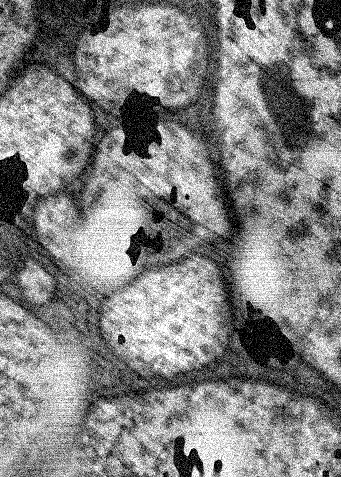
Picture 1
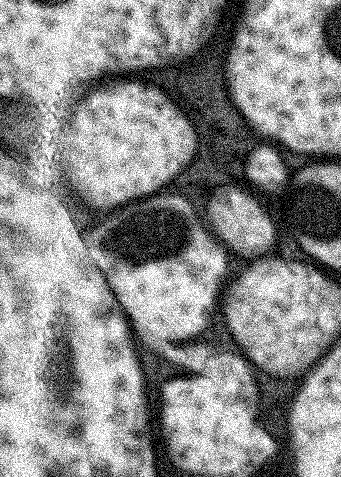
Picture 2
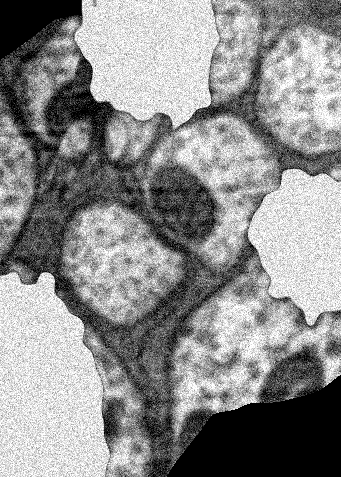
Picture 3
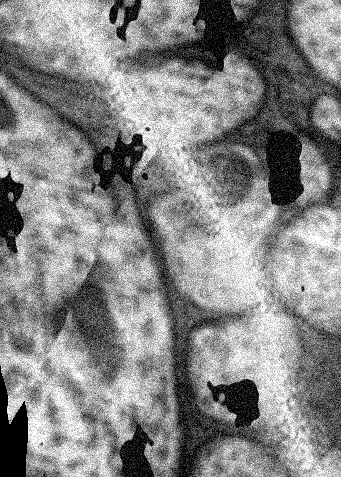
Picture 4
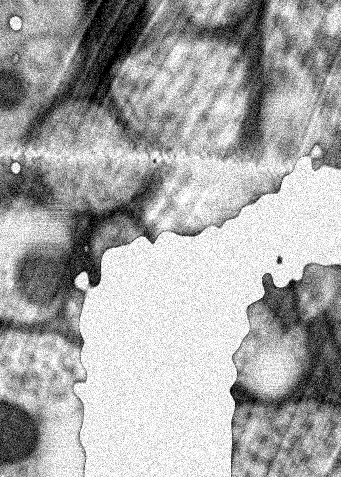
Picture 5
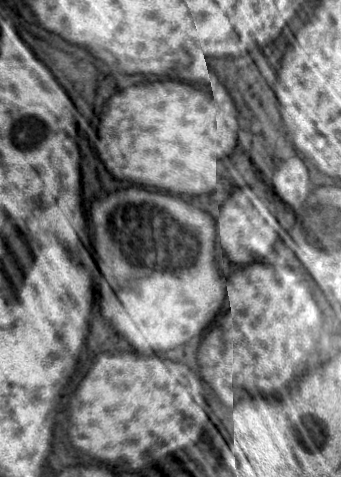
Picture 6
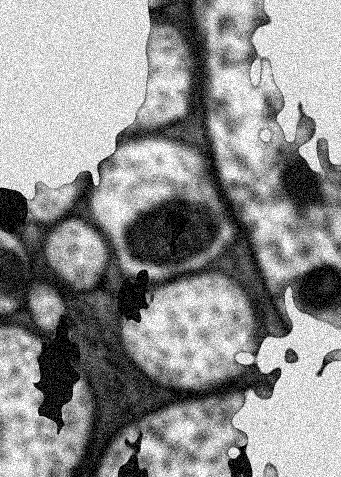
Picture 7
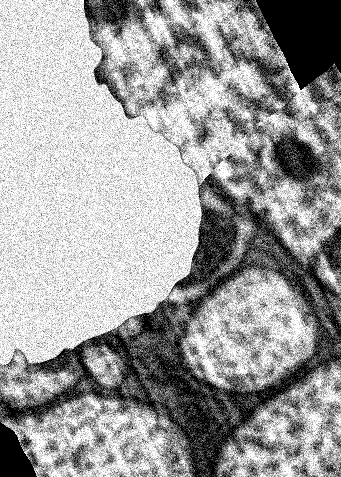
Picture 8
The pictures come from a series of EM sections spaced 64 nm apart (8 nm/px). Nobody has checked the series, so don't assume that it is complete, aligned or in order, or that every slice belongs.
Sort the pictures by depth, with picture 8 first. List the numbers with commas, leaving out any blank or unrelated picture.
8, 7, 6, 5, 2, 4, 1, 3

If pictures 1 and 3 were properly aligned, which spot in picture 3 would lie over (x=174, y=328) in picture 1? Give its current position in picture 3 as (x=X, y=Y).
(x=114, y=272)

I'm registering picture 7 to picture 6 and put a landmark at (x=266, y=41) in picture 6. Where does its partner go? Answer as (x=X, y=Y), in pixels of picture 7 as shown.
(x=118, y=437)

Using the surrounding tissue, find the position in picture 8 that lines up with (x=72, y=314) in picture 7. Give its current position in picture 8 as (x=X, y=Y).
(x=130, y=363)

